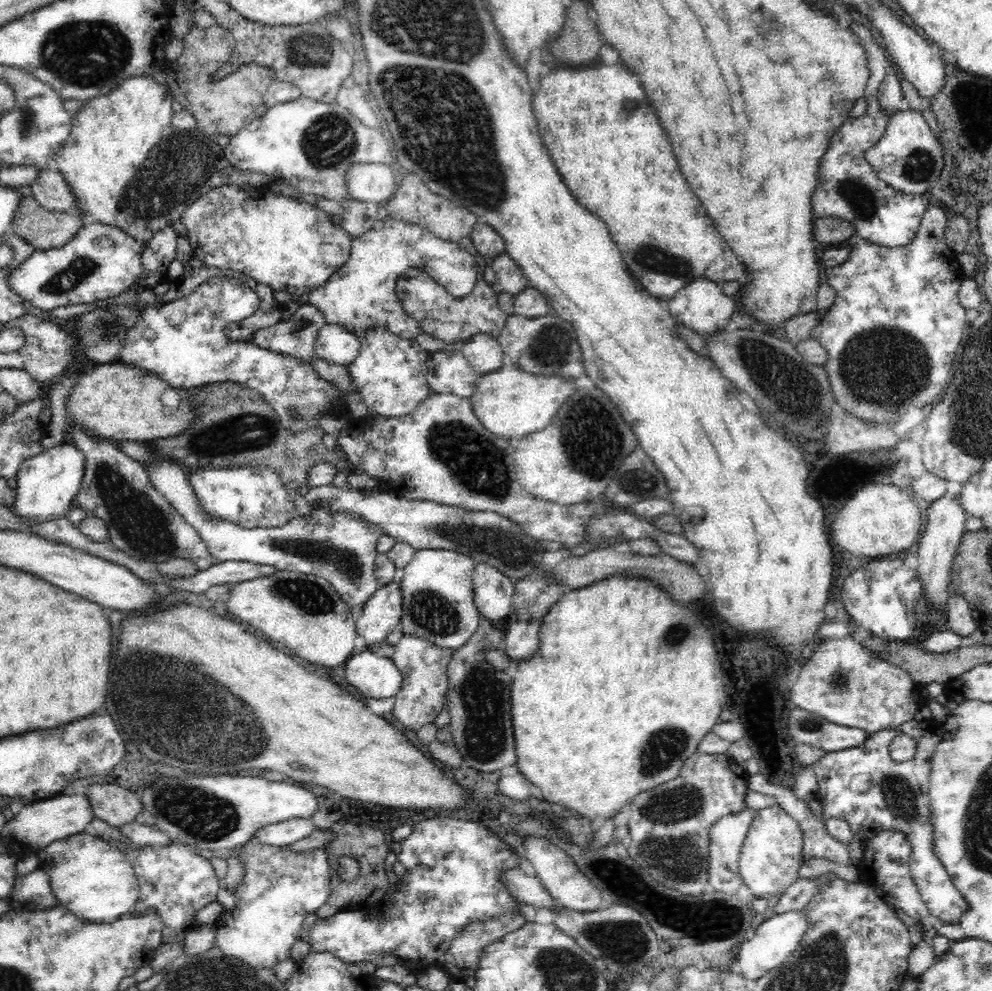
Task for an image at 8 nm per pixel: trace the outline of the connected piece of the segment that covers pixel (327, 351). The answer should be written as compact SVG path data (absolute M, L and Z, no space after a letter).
M326 323L316 338L315 352L337 365L350 364L361 352L361 340L338 324Z

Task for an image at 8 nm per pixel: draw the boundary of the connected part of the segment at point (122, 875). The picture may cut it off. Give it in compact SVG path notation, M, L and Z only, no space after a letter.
M83 831L67 836L64 840L55 840L50 846L42 848L36 854L39 858L37 868L46 871L55 899L62 907L82 920L110 923L126 912L131 912L138 901L140 884L133 858L117 845L104 841L100 836Z

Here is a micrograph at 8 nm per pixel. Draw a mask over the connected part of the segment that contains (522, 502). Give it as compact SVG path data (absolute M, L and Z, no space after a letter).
M434 393L422 401L410 417L367 415L340 429L335 436L337 444L353 469L388 483L394 494L408 500L426 500L469 511L497 512L517 523L525 535L544 542L560 542L562 548L574 548L584 540L590 514L602 512L600 500L561 505L533 497L522 488L515 472L515 442L488 431L476 417L470 397Z

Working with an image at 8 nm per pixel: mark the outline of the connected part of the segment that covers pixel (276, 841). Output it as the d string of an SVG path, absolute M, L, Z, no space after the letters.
M290 818L286 822L262 828L256 832L252 840L271 845L288 845L314 833L317 829L314 818Z

